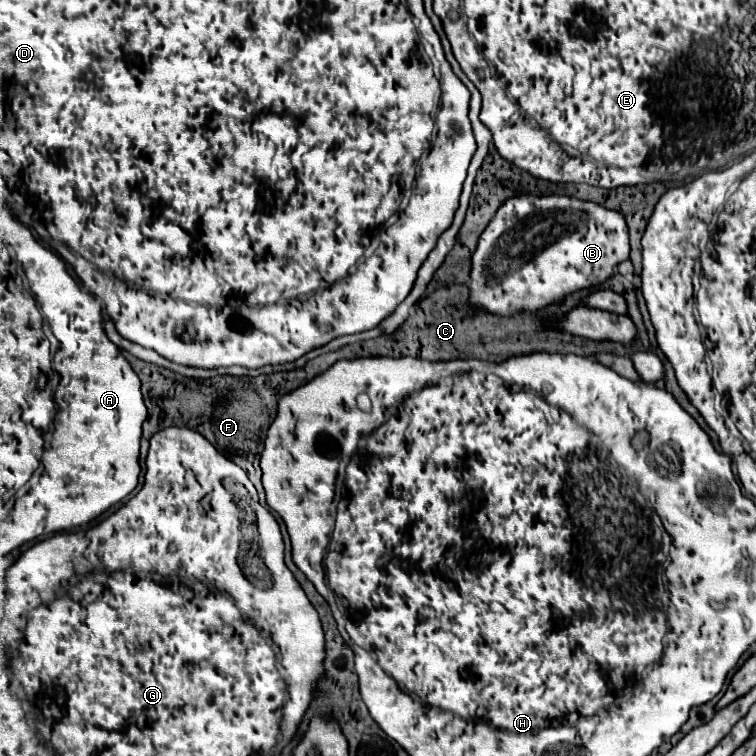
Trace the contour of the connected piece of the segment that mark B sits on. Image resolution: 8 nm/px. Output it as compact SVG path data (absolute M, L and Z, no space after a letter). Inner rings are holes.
M518 196L510 198L496 212L482 232L472 256L470 304L482 306L500 316L512 316L518 310L536 312L546 304L564 298L570 292L596 286L614 274L618 262L628 260L628 226L620 212L594 202L582 202L566 196Z

